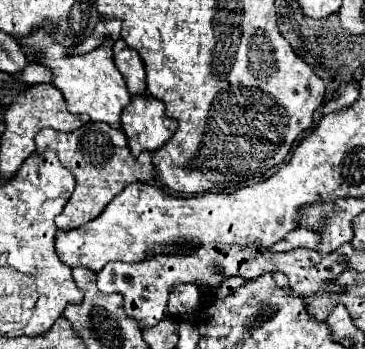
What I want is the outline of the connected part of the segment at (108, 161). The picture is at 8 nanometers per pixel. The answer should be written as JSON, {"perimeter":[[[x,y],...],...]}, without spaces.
{"perimeter":[[[87,123],[71,133],[61,133],[51,127],[43,129],[35,137],[37,151],[55,151],[61,155],[63,165],[71,165],[71,173],[75,173],[75,189],[63,209],[63,213],[55,219],[57,229],[69,231],[75,227],[81,227],[83,223],[95,219],[109,201],[121,193],[129,183],[145,183],[153,177],[153,165],[151,165],[151,153],[141,153],[139,157],[133,157],[129,153],[127,137],[123,131],[117,131],[115,127],[107,123]]]}

